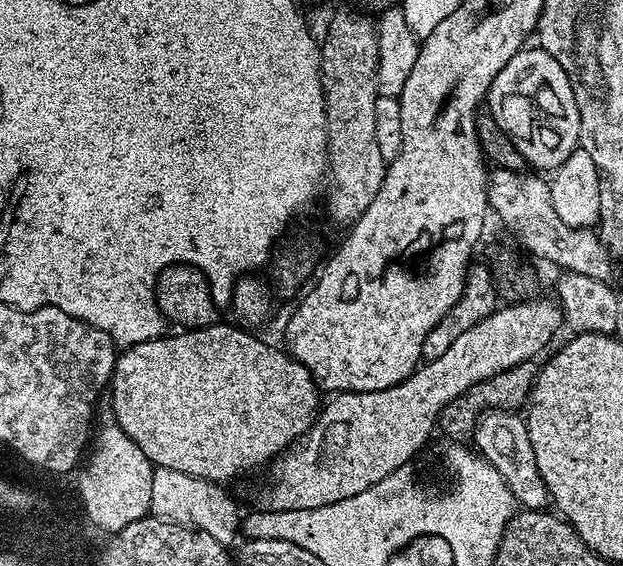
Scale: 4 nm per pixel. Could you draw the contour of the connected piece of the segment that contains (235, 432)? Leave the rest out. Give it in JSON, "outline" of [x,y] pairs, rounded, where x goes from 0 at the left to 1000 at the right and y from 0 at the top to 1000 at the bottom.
{"outline":[[[343,572],[323,581],[297,580],[287,587],[292,590],[274,592],[276,588],[273,588],[270,594],[244,597],[230,608],[199,613],[189,624],[188,641],[181,647],[178,680],[172,689],[172,696],[181,701],[181,712],[178,712],[181,740],[191,749],[191,756],[197,756],[197,763],[204,763],[204,770],[210,770],[210,777],[217,777],[217,784],[223,784],[223,792],[230,792],[230,806],[236,806],[236,813],[247,825],[281,827],[281,834],[300,834],[300,841],[324,845],[332,852],[364,855],[361,852],[396,836],[398,830],[416,829],[424,816],[425,822],[437,818],[445,804],[465,793],[478,774],[485,774],[502,754],[502,744],[509,740],[512,730],[512,708],[509,710],[512,684],[499,664],[496,650],[485,640],[474,638],[470,627],[453,617],[449,610],[446,610],[448,613],[437,611],[435,606],[411,597],[406,592],[411,588],[401,587],[385,574],[376,574]]]}

